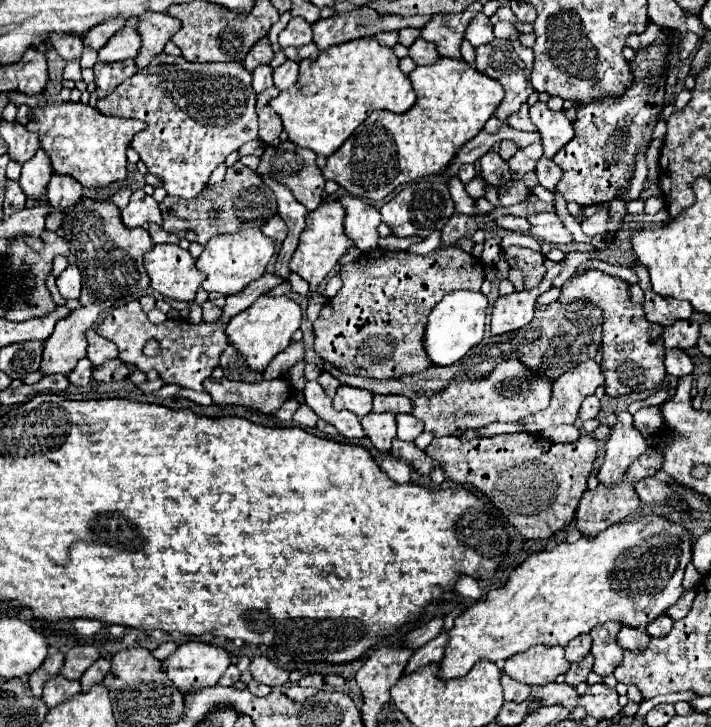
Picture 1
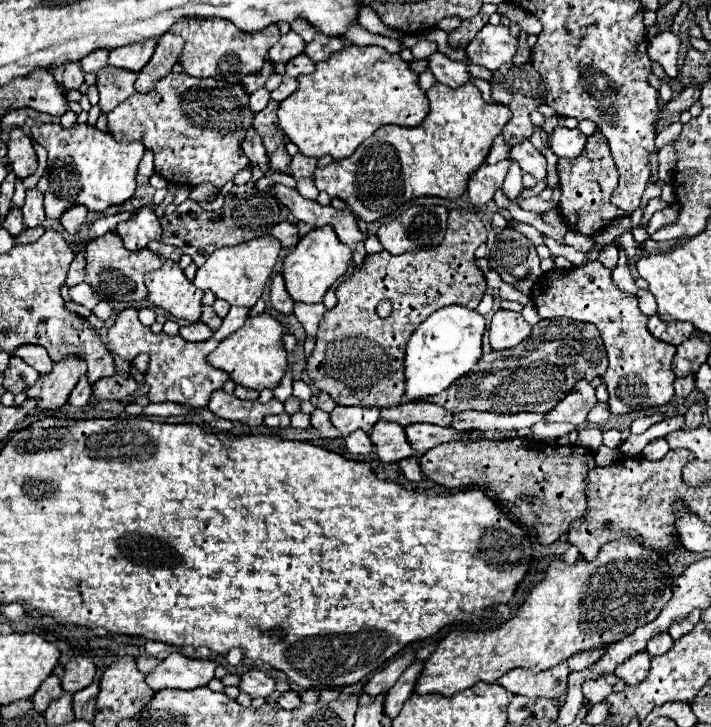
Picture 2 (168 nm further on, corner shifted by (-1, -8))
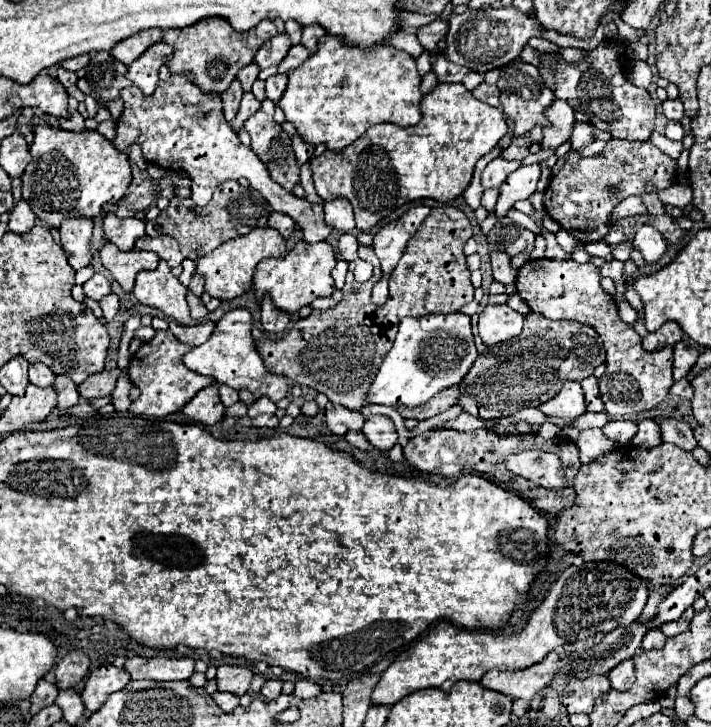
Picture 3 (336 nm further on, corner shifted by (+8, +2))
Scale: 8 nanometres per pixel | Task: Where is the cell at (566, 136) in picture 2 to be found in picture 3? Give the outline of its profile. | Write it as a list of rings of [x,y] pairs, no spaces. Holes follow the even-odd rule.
[[[576,122],[572,136],[570,136],[570,144],[574,150],[582,150],[584,146],[588,146],[590,142],[594,142],[594,128],[586,122]]]

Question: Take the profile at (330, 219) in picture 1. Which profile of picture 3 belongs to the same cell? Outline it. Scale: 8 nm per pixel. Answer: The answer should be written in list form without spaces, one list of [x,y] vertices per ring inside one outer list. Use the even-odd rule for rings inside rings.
[[[304,240],[298,242],[286,258],[266,258],[258,264],[254,274],[254,294],[256,300],[262,302],[264,296],[272,298],[272,304],[288,314],[298,312],[302,306],[312,304],[320,296],[330,296],[334,292],[334,280],[330,276],[332,268],[336,266],[334,250],[328,242],[306,244]]]

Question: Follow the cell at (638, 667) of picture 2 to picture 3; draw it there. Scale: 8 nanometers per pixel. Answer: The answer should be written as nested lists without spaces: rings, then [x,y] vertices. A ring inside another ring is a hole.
[[[624,660],[622,664],[618,664],[610,674],[608,674],[610,686],[618,692],[630,690],[630,686],[634,684],[634,664],[632,660]]]

